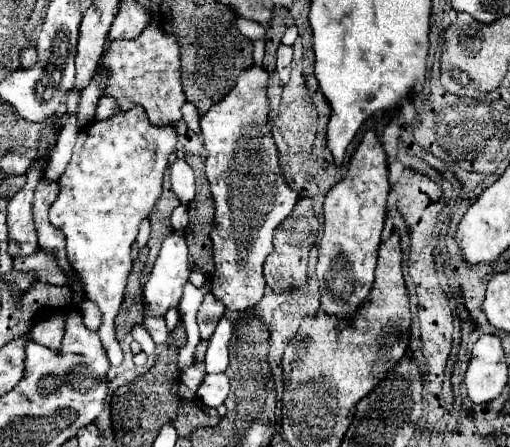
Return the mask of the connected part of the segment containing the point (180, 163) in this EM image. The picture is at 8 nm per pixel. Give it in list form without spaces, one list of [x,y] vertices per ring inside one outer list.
[[[175,160],[169,166],[169,174],[171,174],[173,192],[179,196],[181,204],[189,204],[195,196],[195,176],[191,166],[185,160]]]

